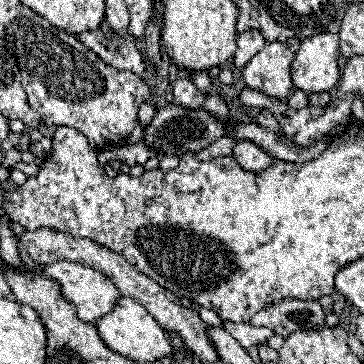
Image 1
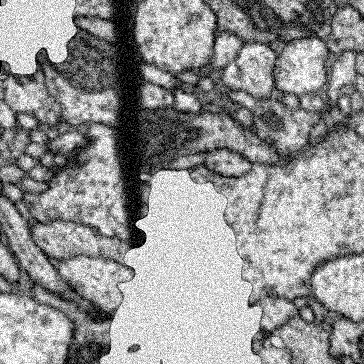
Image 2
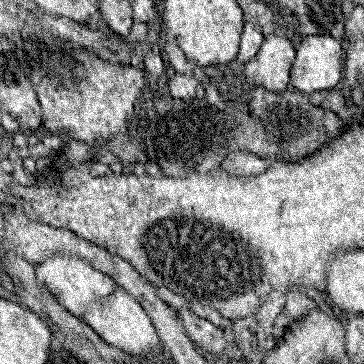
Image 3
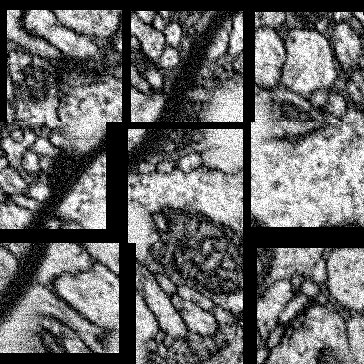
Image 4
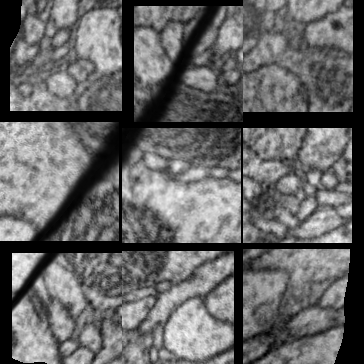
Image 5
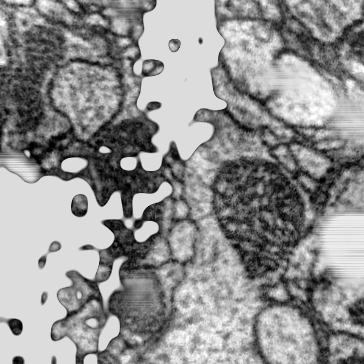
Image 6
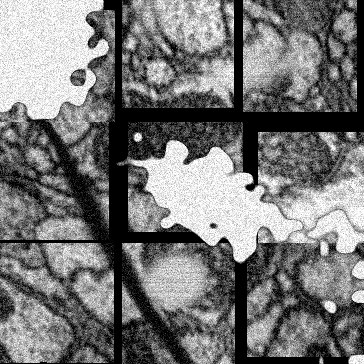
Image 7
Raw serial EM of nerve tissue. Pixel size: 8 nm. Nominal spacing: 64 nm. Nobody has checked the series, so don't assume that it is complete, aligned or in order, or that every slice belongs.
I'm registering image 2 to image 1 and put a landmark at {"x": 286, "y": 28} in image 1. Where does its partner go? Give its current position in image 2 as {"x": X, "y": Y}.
{"x": 268, "y": 31}

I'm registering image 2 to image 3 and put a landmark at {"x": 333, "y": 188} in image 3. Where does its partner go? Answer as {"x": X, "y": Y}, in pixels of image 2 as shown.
{"x": 314, "y": 191}

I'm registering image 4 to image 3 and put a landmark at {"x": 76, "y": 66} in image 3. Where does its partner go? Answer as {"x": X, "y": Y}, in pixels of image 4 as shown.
{"x": 98, "y": 86}

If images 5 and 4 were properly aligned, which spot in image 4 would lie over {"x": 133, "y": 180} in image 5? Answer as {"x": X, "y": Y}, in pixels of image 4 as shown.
{"x": 182, "y": 187}

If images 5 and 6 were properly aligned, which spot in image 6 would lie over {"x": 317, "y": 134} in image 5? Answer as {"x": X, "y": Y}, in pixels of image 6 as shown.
{"x": 79, "y": 44}

